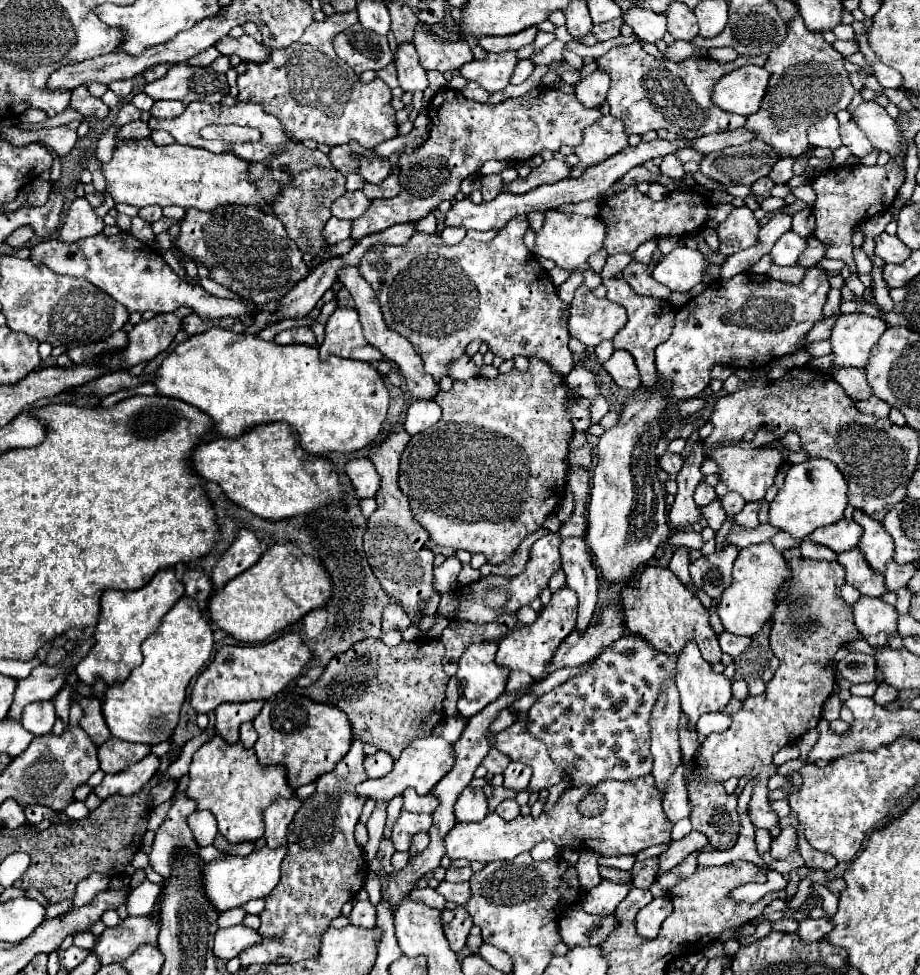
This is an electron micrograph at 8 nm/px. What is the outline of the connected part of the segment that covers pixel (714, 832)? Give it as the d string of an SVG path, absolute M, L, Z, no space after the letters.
M688 781L688 793L692 803L692 827L708 837L708 843L718 851L728 851L734 847L740 833L740 815L738 815L738 797L734 793L726 793L720 783L698 783Z

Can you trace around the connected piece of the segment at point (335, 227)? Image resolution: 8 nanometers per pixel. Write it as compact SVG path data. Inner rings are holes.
M332 217L326 225L324 225L324 239L330 241L330 245L338 243L338 241L344 241L350 237L350 225L352 221L344 221L344 219L338 219L338 217Z

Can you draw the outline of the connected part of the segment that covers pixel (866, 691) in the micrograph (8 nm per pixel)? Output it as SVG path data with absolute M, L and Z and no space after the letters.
M875 681L869 683L852 684L850 687L851 695L872 697L878 687Z

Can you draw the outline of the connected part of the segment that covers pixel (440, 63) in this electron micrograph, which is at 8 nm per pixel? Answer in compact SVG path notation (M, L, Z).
M424 23L416 25L414 45L420 55L420 65L424 69L436 69L440 73L460 69L464 63L472 61L472 51L466 43L466 39L442 39L436 33L432 33Z

